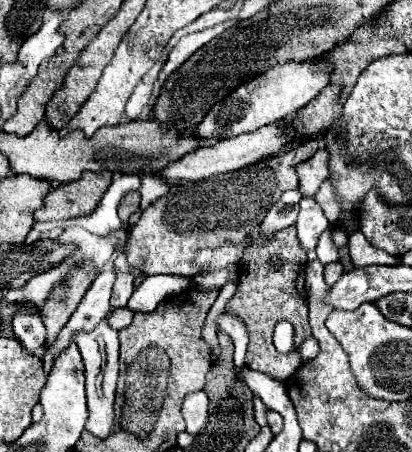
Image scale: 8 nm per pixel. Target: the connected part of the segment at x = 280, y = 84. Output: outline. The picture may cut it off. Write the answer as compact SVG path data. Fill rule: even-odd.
M325 59L287 61L275 65L273 69L267 69L265 73L237 87L221 103L213 105L211 111L205 115L205 119L199 123L195 135L207 141L227 139L241 133L251 133L263 125L271 125L285 117L291 117L319 95L319 91L329 83L329 77L331 77L331 63Z

